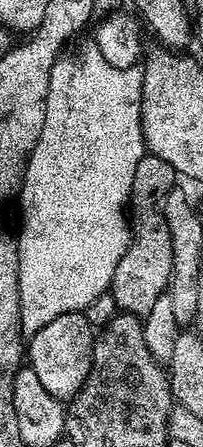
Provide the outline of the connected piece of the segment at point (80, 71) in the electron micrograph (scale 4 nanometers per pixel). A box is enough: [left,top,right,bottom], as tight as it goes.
[17,44,147,336]

